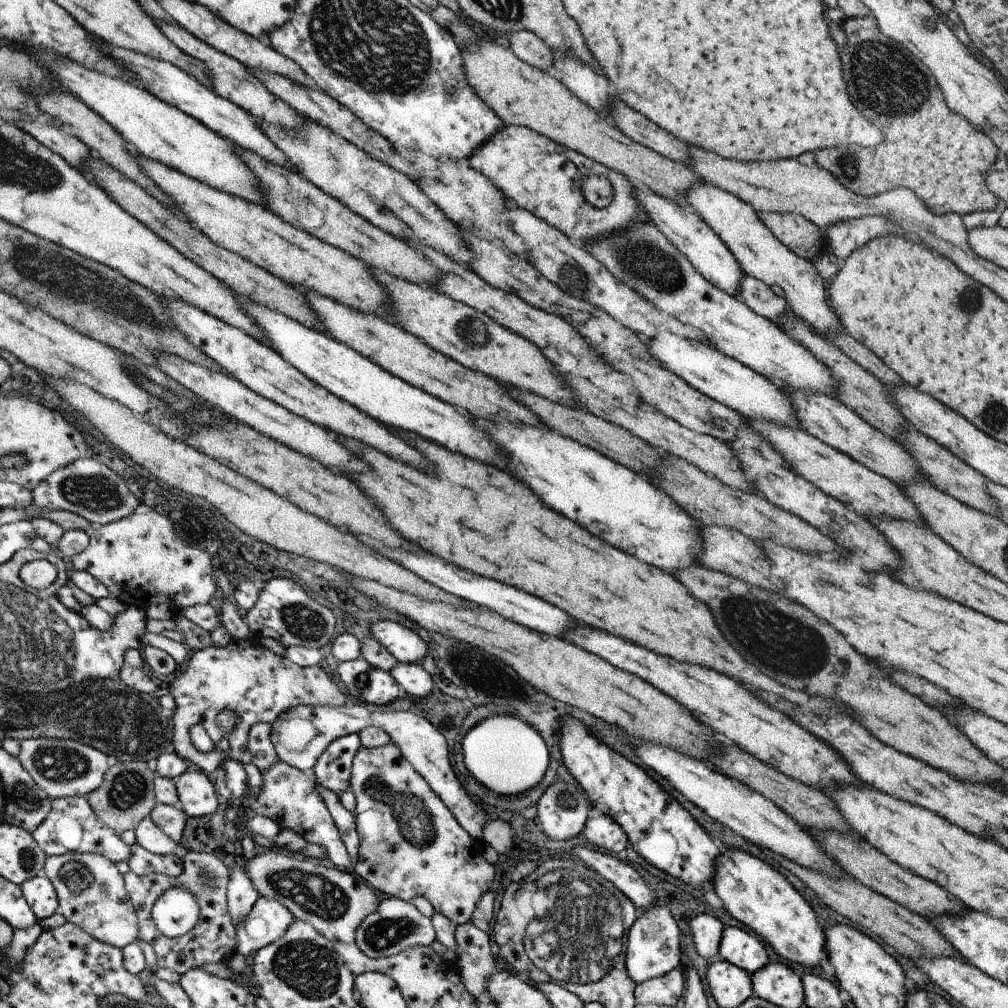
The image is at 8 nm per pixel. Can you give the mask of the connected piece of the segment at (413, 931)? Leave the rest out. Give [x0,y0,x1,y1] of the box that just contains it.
[357,896,437,959]

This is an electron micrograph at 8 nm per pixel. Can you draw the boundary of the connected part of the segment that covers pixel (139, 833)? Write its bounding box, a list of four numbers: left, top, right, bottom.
[134,815,188,858]

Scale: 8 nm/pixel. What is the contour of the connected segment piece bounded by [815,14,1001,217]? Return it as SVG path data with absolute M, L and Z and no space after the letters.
M874 15L864 18L846 19L842 23L846 34L846 44L840 50L842 76L848 86L852 104L861 110L872 110L878 116L886 116L882 124L885 138L876 148L862 146L838 146L815 152L815 164L835 175L848 190L862 196L874 196L884 191L906 187L915 192L923 204L936 215L956 213L961 217L978 211L993 211L1001 206L988 186L986 174L997 161L999 148L991 138L981 130L973 127L964 116L952 112L944 95L934 80L932 72L902 44L888 38L879 29Z

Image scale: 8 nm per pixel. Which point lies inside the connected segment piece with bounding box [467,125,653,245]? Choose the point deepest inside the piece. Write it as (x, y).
(545, 178)

